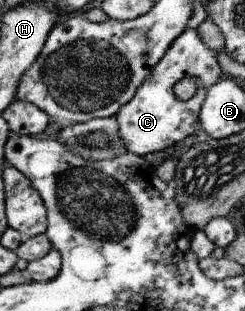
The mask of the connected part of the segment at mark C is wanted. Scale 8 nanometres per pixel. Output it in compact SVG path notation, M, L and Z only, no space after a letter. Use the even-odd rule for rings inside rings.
M188 28L182 35L177 37L176 41L169 47L165 56L153 67L151 74L145 79L145 82L137 89L135 96L126 105L123 105L119 112L114 116L118 124L119 138L127 152L132 152L137 156L149 155L156 151L164 151L177 146L186 138L195 135L195 131L200 129L200 112L203 101L207 96L207 88L216 85L223 79L223 71L218 63L217 53L211 51L198 35L195 28ZM186 76L198 78L199 88L197 93L189 100L181 100L174 93L174 86Z

